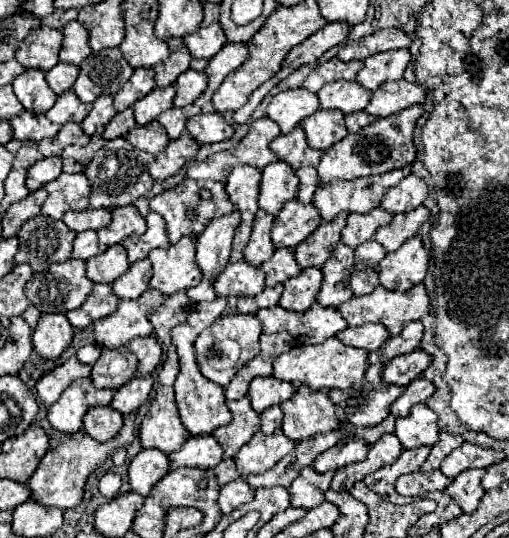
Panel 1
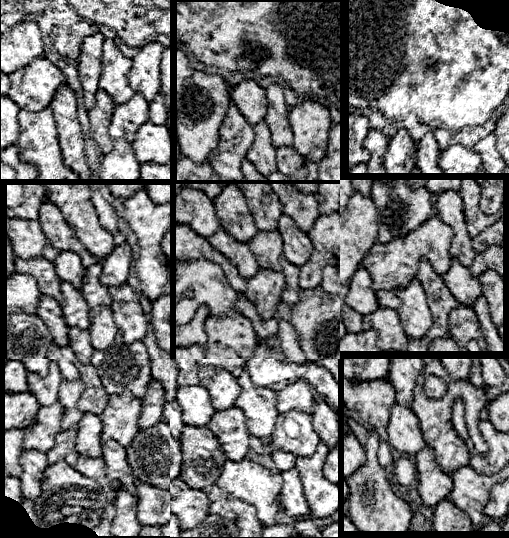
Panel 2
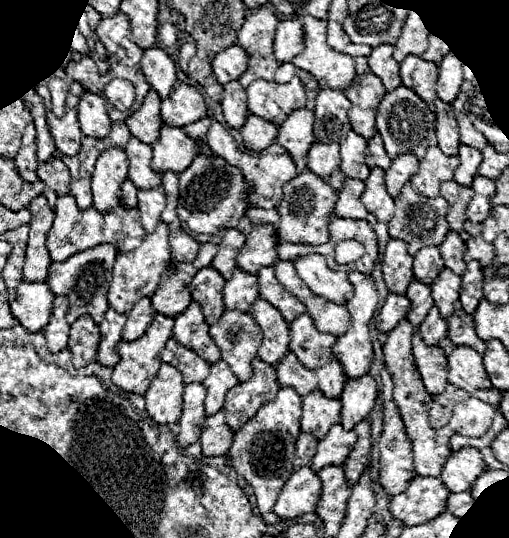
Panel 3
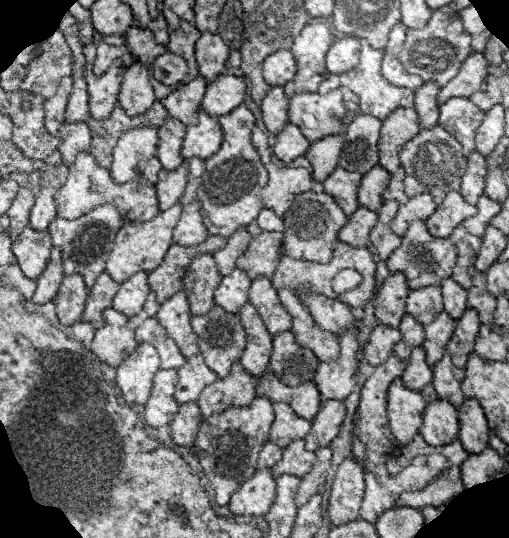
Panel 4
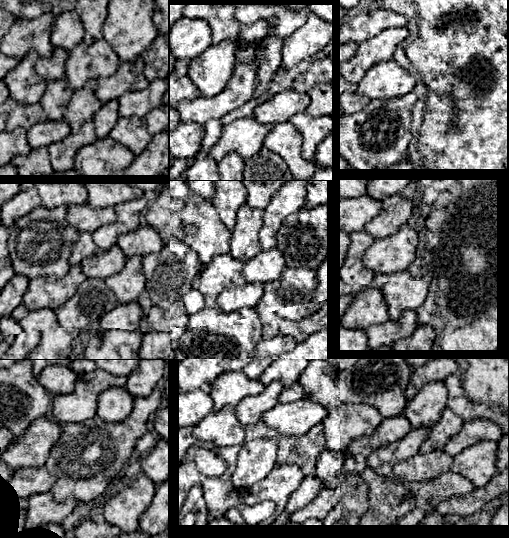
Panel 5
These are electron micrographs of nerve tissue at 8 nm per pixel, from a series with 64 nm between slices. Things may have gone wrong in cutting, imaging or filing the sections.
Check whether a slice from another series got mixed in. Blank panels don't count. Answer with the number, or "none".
none

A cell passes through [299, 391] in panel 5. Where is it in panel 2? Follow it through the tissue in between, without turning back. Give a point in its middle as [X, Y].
[386, 297]

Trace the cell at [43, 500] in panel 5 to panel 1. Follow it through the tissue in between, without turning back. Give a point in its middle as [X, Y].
[31, 520]

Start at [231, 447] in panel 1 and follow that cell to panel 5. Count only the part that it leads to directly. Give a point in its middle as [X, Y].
[250, 409]

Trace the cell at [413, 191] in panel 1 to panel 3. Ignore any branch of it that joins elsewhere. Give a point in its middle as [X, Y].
[215, 437]

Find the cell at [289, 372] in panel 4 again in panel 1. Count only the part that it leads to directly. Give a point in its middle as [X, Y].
[280, 183]

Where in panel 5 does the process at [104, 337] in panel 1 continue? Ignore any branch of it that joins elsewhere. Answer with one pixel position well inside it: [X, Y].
[126, 319]

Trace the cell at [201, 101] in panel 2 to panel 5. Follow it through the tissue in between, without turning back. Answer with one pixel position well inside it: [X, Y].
[371, 140]

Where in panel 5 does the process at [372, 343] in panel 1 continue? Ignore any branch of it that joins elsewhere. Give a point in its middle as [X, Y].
[370, 309]

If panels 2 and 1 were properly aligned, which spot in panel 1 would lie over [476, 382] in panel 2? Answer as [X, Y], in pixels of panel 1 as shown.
[219, 521]

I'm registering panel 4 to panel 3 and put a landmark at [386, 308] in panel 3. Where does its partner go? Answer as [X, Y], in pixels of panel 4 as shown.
[374, 340]

